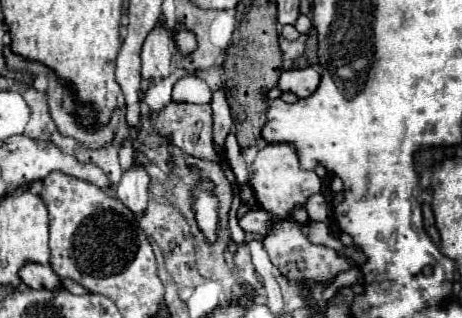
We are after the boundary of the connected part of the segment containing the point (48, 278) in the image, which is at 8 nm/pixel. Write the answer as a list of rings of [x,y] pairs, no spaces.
[[[26,263],[24,267],[20,267],[18,277],[22,279],[22,283],[26,283],[32,289],[56,289],[56,287],[60,287],[60,279],[52,271],[50,265]]]

